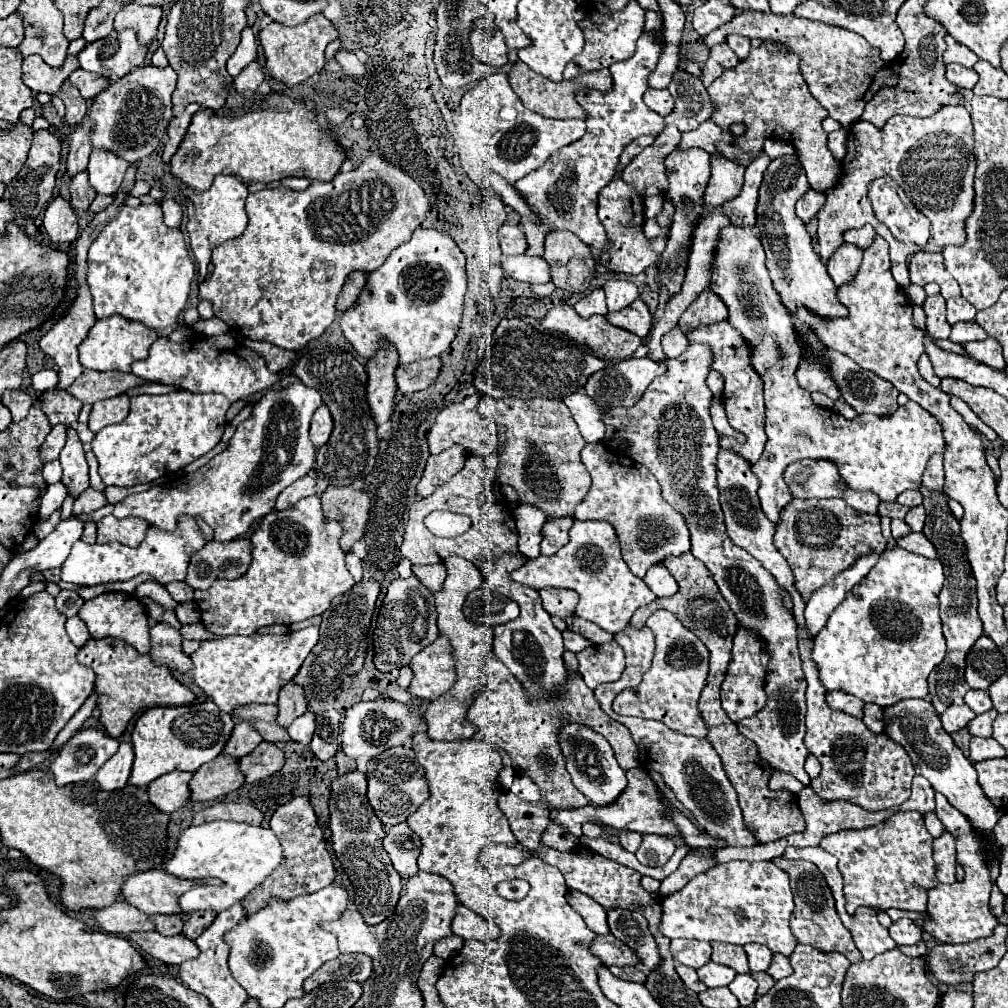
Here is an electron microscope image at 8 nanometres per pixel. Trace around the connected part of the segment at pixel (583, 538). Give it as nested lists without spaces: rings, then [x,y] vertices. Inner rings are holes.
[[[575,520],[569,532],[569,542],[553,556],[539,556],[529,560],[523,568],[513,572],[513,580],[531,586],[535,590],[543,588],[571,588],[579,594],[577,614],[599,624],[603,630],[617,634],[625,628],[639,606],[649,604],[657,596],[649,586],[631,574],[621,558],[619,540],[615,528],[603,520]]]

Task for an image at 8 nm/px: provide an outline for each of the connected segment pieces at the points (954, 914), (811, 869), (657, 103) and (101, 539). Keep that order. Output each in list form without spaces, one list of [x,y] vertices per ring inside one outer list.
[[[935,794],[935,802],[937,818],[943,822],[945,830],[957,840],[957,862],[965,870],[965,880],[955,884],[939,884],[933,890],[929,890],[929,902],[927,902],[929,920],[925,920],[923,930],[939,942],[963,942],[963,940],[977,940],[989,936],[993,934],[993,928],[999,924],[999,920],[989,912],[987,904],[991,880],[989,880],[989,868],[985,868],[985,852],[981,840],[977,832],[973,832],[969,820],[965,820],[965,816],[959,810],[955,810],[943,794]]]
[[[775,858],[773,860],[783,872],[789,874],[791,878],[791,890],[795,896],[795,910],[791,914],[791,930],[797,936],[799,944],[811,944],[823,952],[841,952],[845,954],[851,962],[859,962],[861,954],[857,952],[851,934],[843,928],[837,910],[835,910],[835,900],[833,894],[819,872],[819,868],[813,862],[805,860],[787,860],[787,858]]]
[[[649,88],[649,90],[645,92],[643,100],[645,100],[645,104],[647,104],[651,110],[655,110],[655,112],[661,114],[661,116],[671,114],[673,108],[675,108],[673,96],[671,96],[667,90],[653,90],[653,88]]]
[[[113,514],[105,516],[103,520],[97,522],[97,542],[107,544],[107,542],[121,542],[131,548],[137,548],[141,540],[145,538],[149,524],[145,524],[143,518],[115,518]]]

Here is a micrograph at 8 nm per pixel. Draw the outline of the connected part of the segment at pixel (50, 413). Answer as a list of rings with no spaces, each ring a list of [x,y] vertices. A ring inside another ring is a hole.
[[[51,388],[51,390],[43,392],[41,408],[47,414],[51,426],[65,424],[65,426],[75,428],[77,416],[79,416],[79,410],[81,410],[81,402],[73,400],[73,396],[69,396],[61,388]]]

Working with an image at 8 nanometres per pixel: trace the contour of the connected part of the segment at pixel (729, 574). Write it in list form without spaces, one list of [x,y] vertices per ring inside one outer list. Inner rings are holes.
[[[689,344],[679,358],[667,360],[667,372],[649,384],[635,406],[609,410],[611,414],[605,416],[605,424],[609,428],[605,438],[625,438],[629,442],[625,454],[657,476],[665,500],[675,504],[675,508],[685,516],[691,532],[691,552],[713,574],[723,598],[737,618],[737,626],[757,632],[765,642],[765,652],[769,656],[765,676],[767,704],[755,716],[743,718],[737,726],[743,736],[757,744],[761,758],[765,758],[775,770],[789,772],[809,786],[811,778],[803,770],[809,756],[809,750],[803,744],[807,682],[797,652],[797,624],[793,614],[789,614],[791,610],[783,604],[775,578],[759,560],[749,556],[749,552],[735,548],[725,532],[719,488],[715,482],[719,434],[711,424],[709,404],[713,394],[705,384],[711,364],[713,350],[709,344]]]

